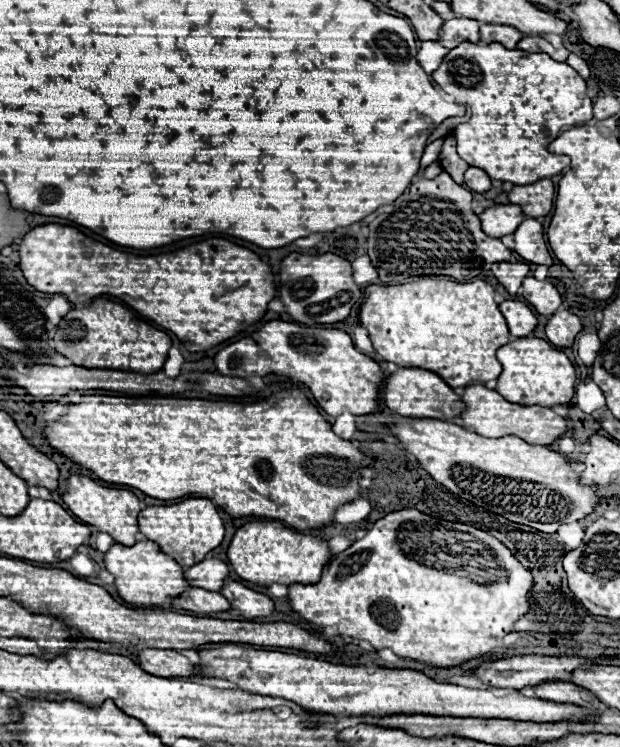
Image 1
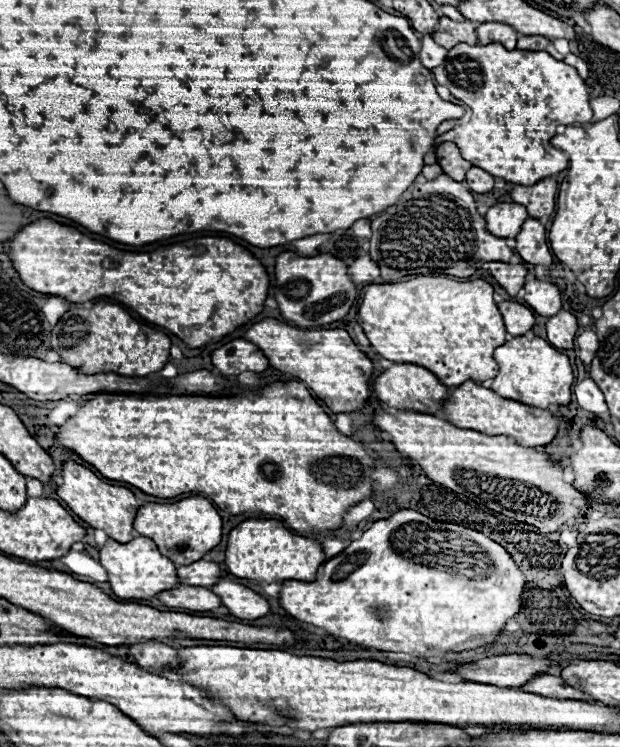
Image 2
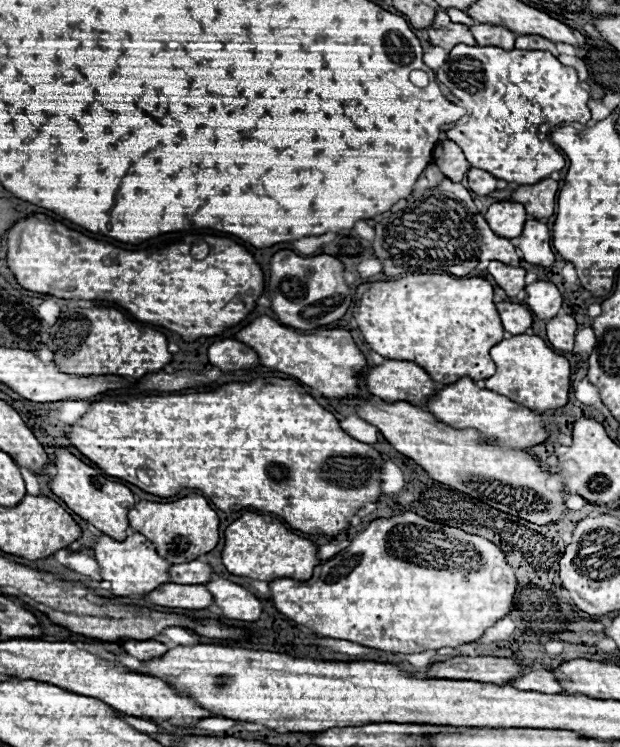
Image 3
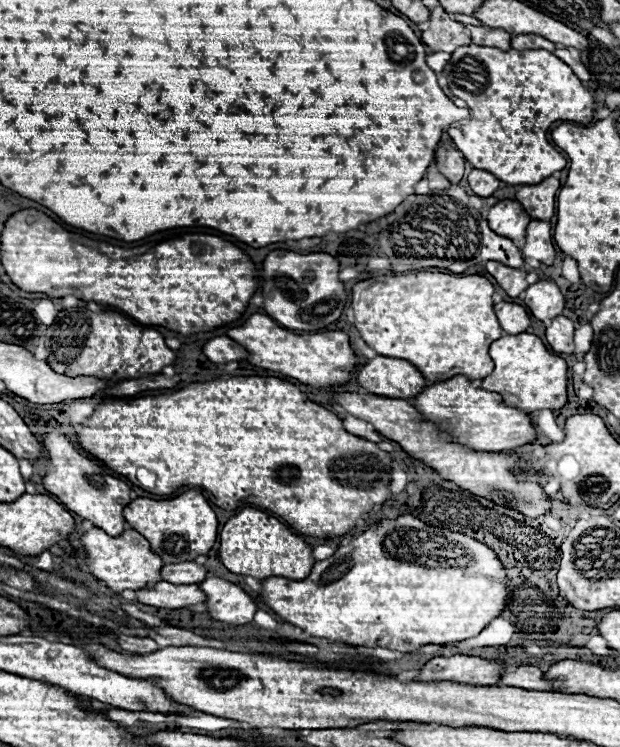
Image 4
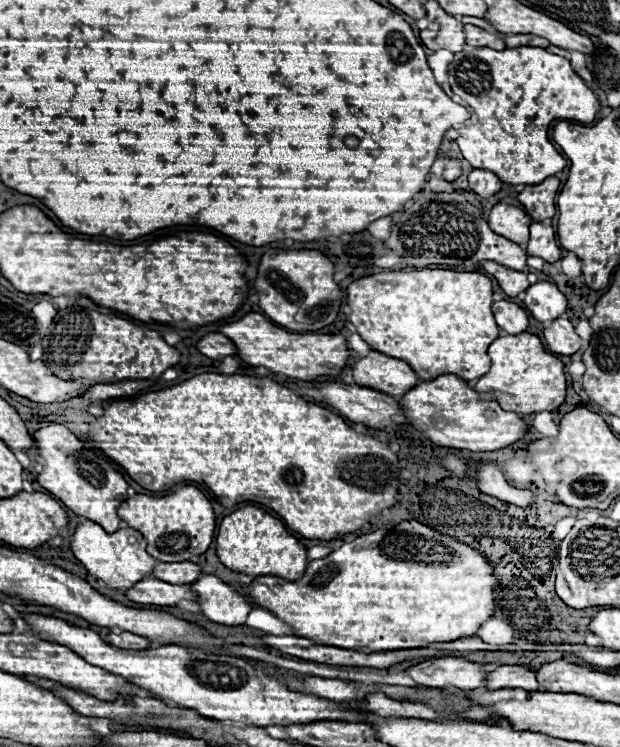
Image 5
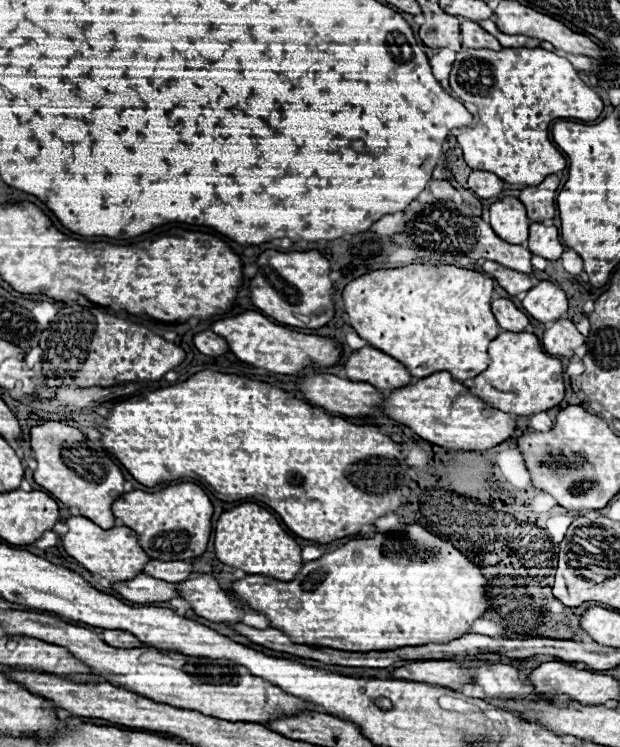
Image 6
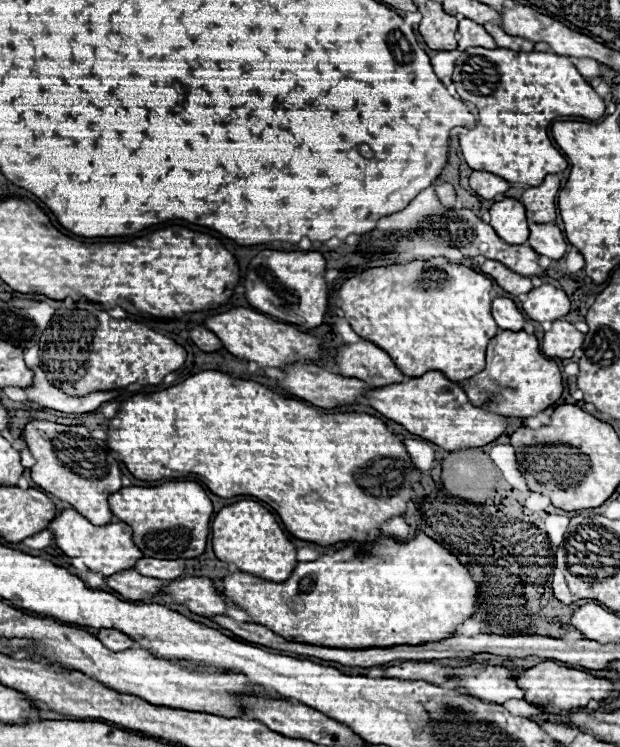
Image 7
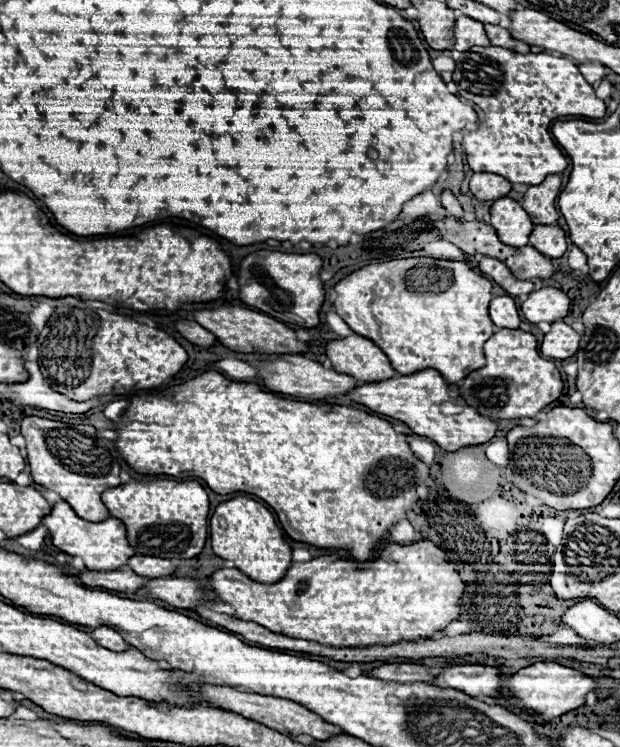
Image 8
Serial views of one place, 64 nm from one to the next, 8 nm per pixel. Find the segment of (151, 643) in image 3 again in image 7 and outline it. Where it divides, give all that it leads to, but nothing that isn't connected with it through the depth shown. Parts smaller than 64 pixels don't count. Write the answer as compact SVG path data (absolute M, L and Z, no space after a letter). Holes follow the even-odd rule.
M100 628L96 636L110 650L126 650L126 648L134 646L134 642L126 634L122 634L122 632L114 630L114 628Z

